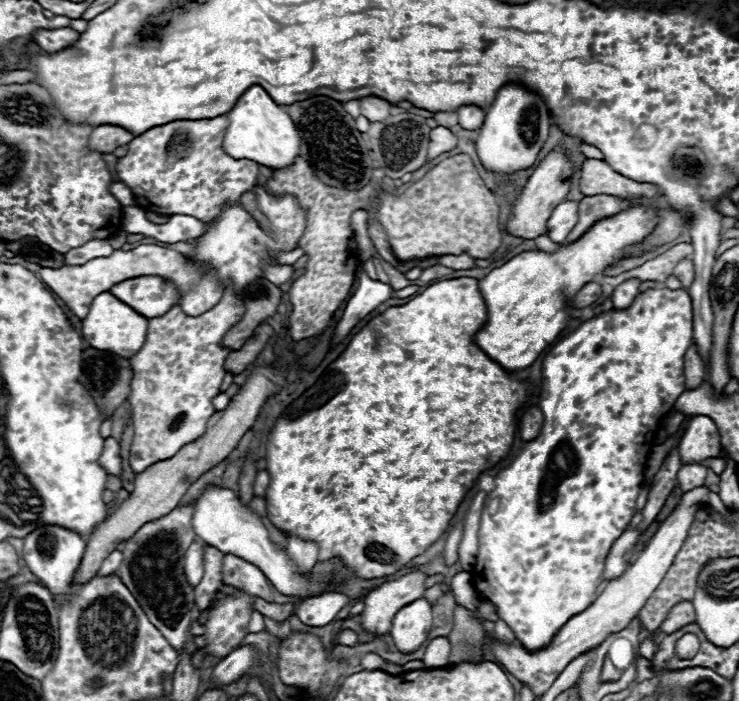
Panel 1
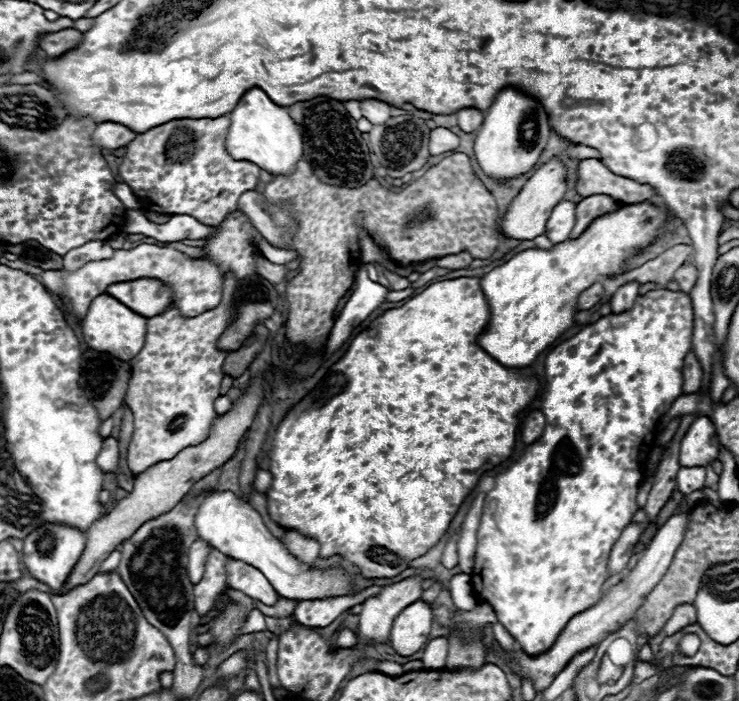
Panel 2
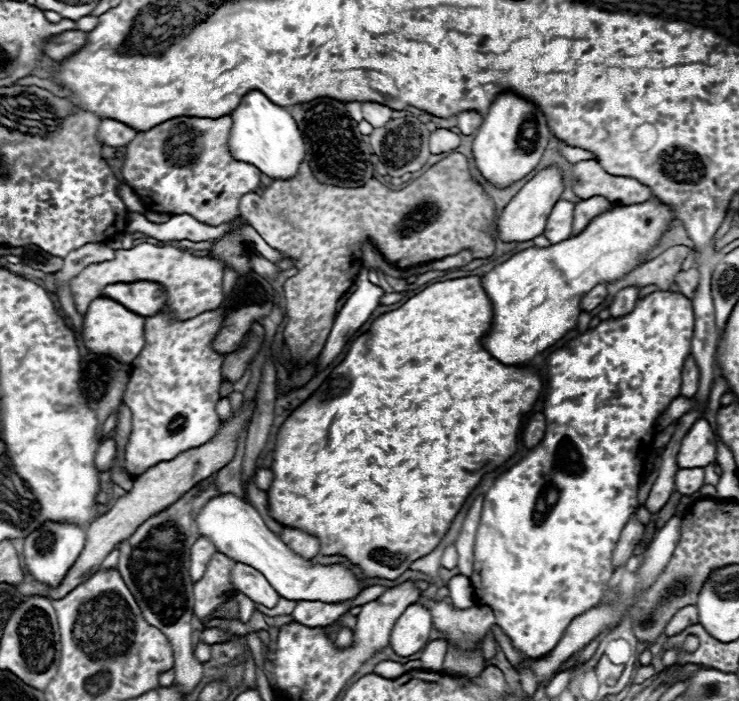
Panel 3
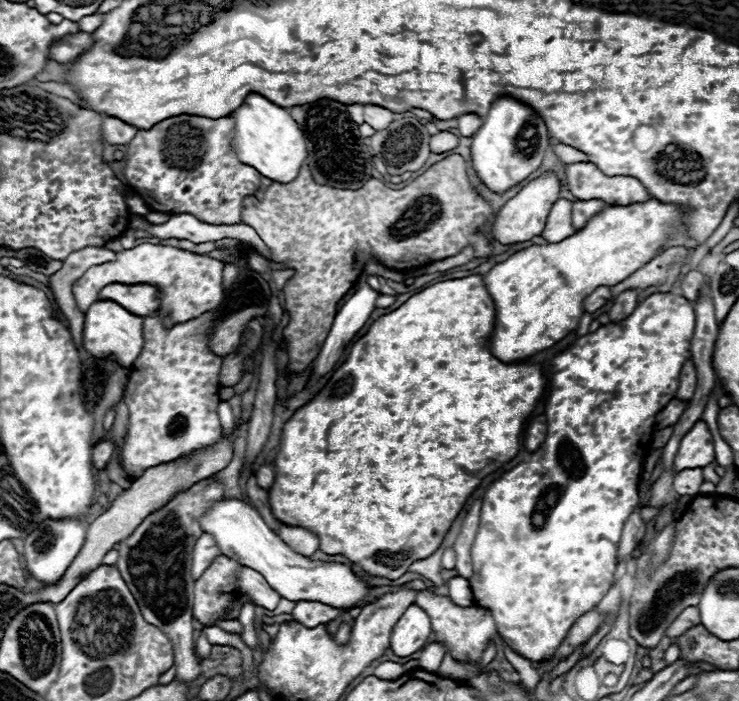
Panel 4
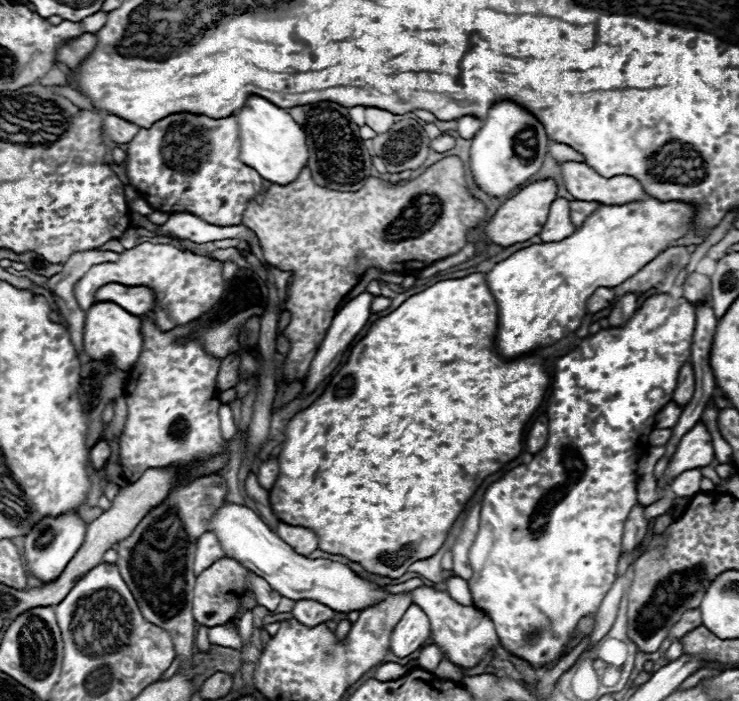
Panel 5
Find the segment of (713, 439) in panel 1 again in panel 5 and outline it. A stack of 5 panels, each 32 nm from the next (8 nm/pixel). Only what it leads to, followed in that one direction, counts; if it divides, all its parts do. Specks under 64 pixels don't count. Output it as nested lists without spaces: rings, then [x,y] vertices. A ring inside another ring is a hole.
[[[698,422],[692,430],[688,430],[680,438],[666,472],[658,478],[658,484],[664,488],[684,470],[708,466],[712,460],[714,460],[714,448],[712,448],[710,432],[706,430],[706,426],[702,422]]]

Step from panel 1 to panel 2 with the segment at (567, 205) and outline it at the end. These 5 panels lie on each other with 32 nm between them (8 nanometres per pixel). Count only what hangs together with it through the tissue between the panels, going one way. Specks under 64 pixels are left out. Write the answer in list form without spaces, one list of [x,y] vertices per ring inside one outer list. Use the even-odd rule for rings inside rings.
[[[562,200],[554,206],[554,210],[548,218],[548,224],[546,224],[546,232],[544,232],[550,242],[558,244],[558,242],[568,240],[572,226],[574,226],[574,220],[576,220],[574,210],[576,210],[576,204],[568,202],[568,200]]]

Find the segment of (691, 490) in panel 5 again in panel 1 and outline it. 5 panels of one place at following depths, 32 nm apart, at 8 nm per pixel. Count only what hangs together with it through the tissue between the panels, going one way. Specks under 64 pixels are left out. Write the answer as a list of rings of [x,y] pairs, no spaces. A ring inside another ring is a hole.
[[[692,464],[692,466],[682,466],[678,470],[678,486],[682,492],[688,492],[688,490],[694,490],[696,486],[704,486],[704,478],[706,478],[706,466],[702,464]]]

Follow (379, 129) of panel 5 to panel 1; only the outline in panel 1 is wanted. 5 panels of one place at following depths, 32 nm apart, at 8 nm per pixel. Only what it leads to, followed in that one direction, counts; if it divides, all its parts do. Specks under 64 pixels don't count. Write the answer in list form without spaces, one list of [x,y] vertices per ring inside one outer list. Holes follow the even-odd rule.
[[[362,98],[360,100],[360,110],[362,110],[362,116],[366,116],[370,122],[384,122],[384,118],[390,116],[390,108],[392,104],[380,100],[380,98]]]

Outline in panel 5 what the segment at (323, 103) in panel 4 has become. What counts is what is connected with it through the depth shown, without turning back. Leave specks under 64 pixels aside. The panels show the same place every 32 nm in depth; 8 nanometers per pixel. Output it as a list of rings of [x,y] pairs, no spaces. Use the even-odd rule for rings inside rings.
[[[316,102],[288,108],[288,114],[302,126],[308,138],[308,168],[316,184],[340,192],[356,192],[372,176],[372,156],[358,134],[358,126],[350,120],[348,108],[334,102]]]

